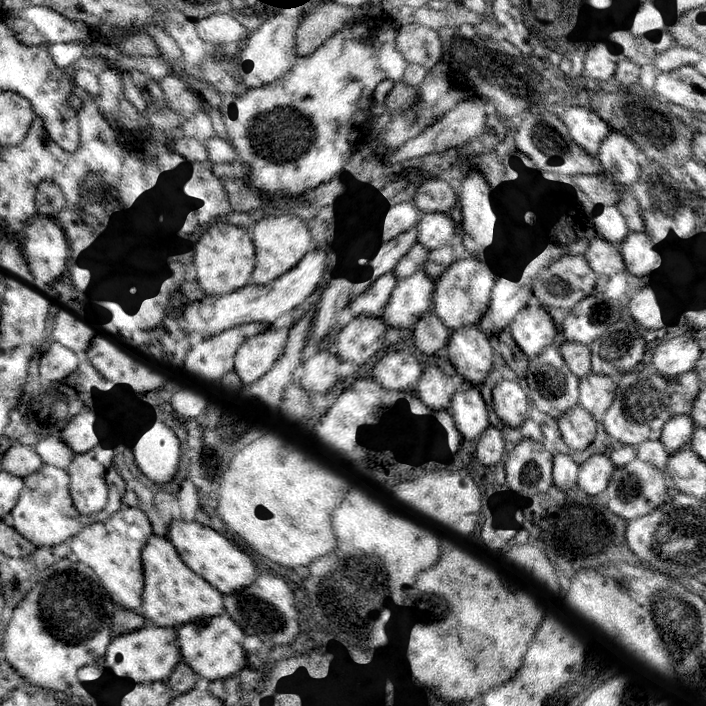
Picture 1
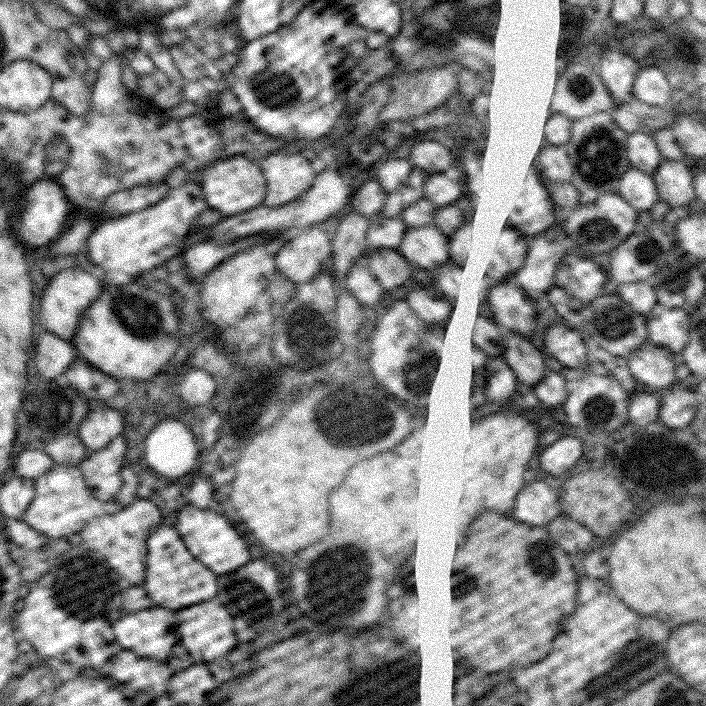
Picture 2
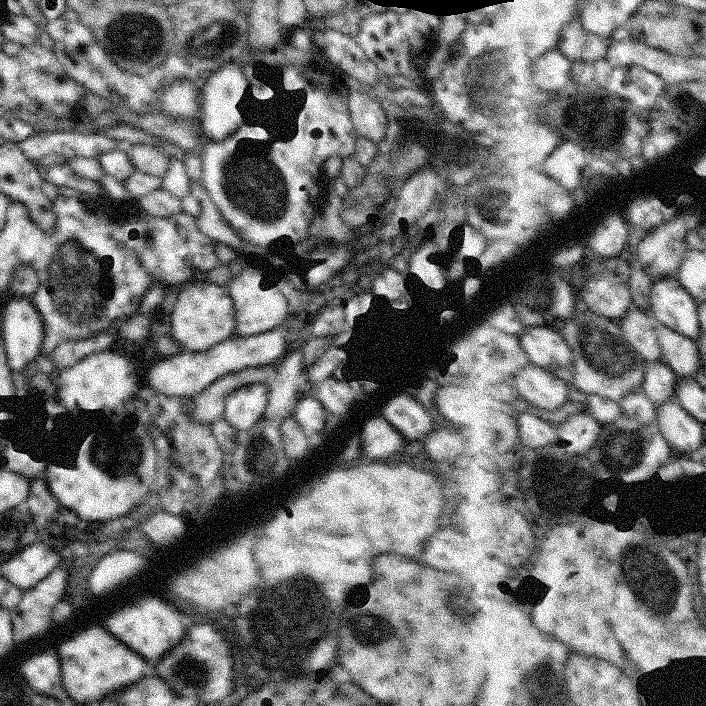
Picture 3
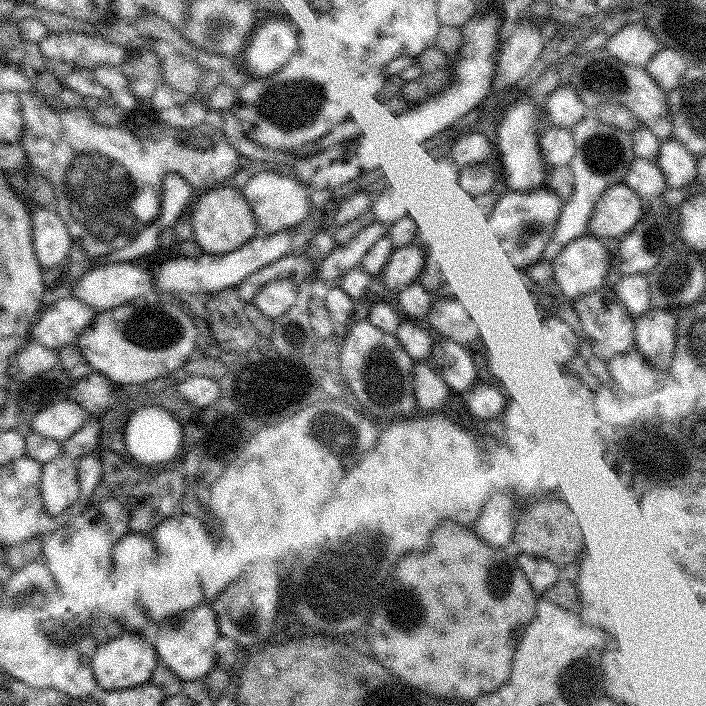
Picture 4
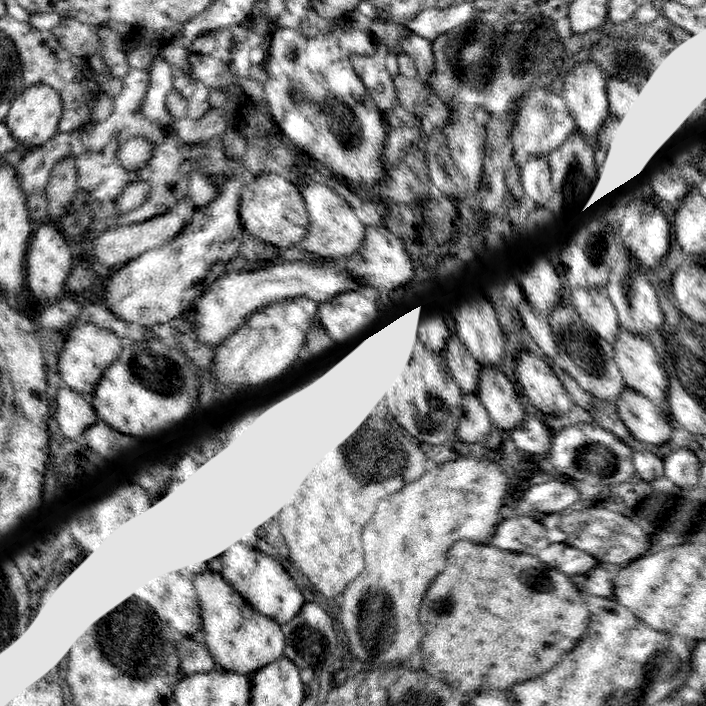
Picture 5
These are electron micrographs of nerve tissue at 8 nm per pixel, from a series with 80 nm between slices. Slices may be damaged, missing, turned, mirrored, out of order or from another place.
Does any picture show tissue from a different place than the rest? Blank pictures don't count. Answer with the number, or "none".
none

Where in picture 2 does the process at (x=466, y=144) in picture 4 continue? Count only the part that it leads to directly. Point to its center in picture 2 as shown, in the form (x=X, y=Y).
(x=428, y=156)

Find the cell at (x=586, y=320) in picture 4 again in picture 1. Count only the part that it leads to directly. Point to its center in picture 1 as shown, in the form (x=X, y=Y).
(x=552, y=385)

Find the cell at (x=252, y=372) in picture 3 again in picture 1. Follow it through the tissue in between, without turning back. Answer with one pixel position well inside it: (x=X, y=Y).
(x=202, y=366)

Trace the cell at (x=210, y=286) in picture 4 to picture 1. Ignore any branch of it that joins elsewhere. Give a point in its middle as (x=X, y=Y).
(x=211, y=316)

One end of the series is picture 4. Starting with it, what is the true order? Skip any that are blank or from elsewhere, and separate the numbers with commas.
4, 3, 1, 2, 5

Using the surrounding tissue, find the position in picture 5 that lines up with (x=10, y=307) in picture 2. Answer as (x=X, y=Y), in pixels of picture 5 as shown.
(x=25, y=362)

